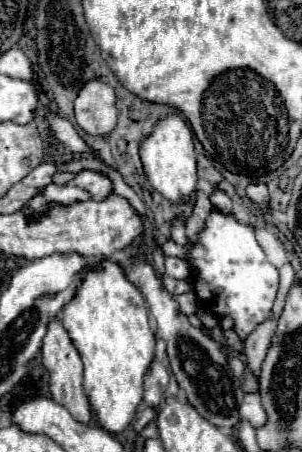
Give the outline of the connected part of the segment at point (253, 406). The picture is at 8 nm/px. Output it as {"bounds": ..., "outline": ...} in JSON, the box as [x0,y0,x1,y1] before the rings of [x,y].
{"bounds":[240,394,266,428],"outline":[[[246,394],[244,402],[240,406],[240,416],[244,420],[248,420],[254,428],[260,428],[266,422],[266,412],[260,404],[260,396],[258,394]]]}

